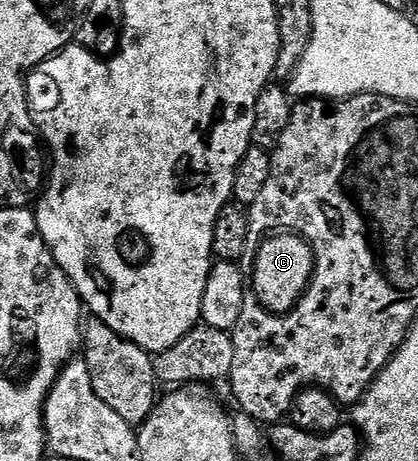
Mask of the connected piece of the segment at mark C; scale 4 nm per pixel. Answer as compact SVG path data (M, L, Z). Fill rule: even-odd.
M278 232L263 239L255 254L254 268L250 270L252 292L272 313L288 314L300 302L312 280L316 265L312 246L299 234Z

